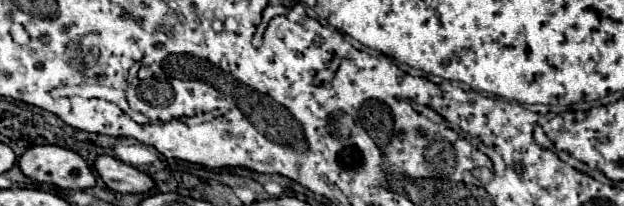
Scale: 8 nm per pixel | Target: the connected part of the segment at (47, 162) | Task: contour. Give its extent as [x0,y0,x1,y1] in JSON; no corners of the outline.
[18,146,96,190]

